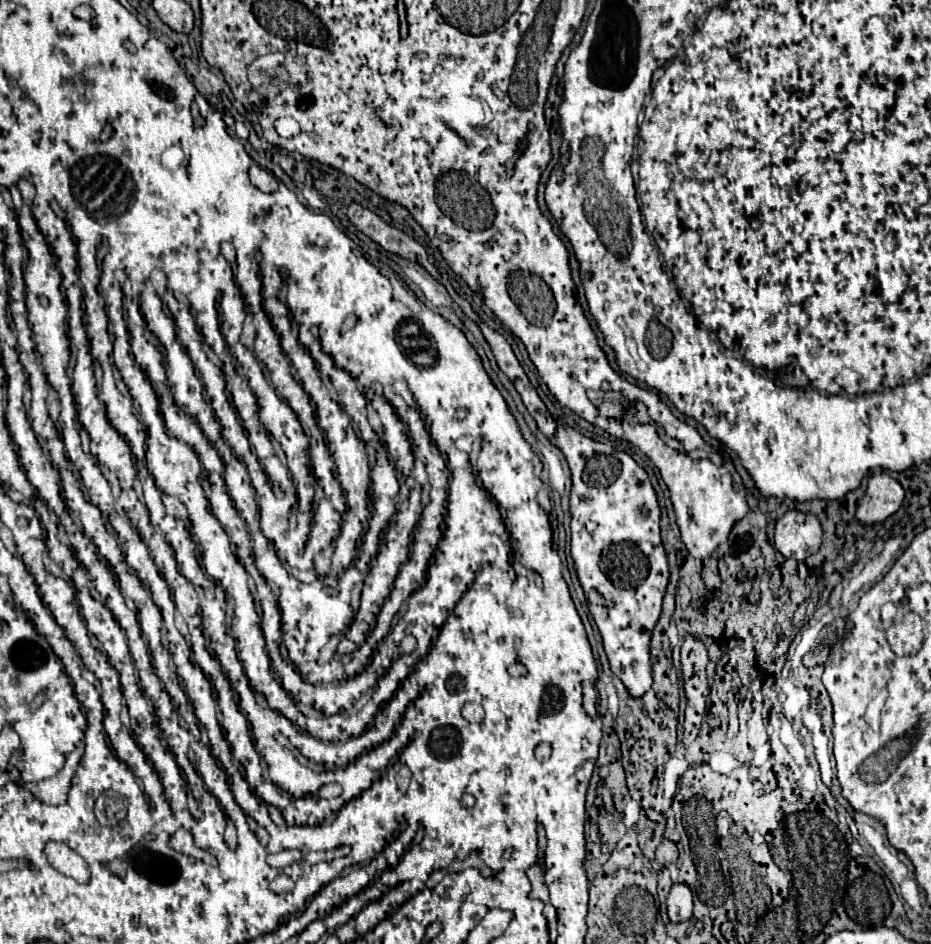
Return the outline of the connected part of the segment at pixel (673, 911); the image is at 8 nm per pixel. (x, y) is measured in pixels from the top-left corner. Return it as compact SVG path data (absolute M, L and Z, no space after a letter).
M675 884L667 896L669 922L687 922L693 914L693 894L685 884Z

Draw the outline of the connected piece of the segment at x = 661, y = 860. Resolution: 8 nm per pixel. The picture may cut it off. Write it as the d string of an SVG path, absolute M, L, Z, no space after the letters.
M663 838L663 842L657 846L657 852L655 852L655 862L659 864L659 866L665 866L665 868L669 868L671 864L675 864L677 862L677 846L675 846L675 842L673 840L667 840L667 838Z

